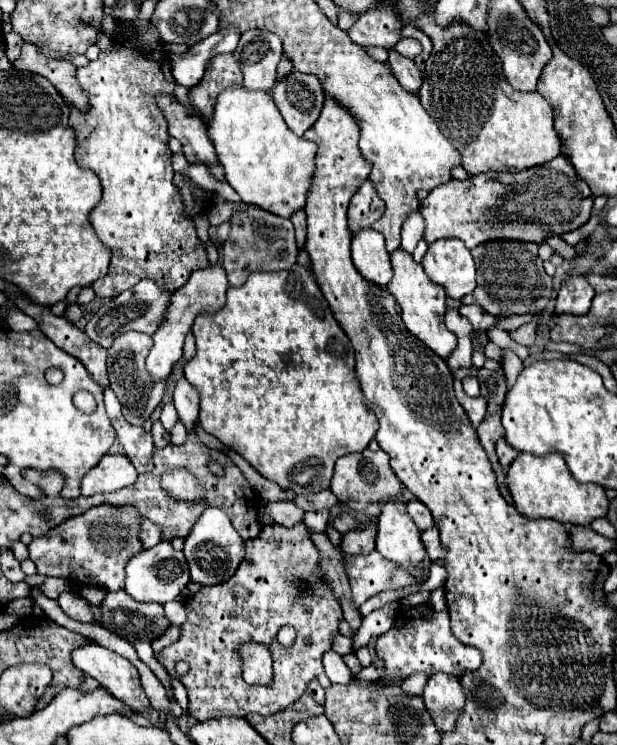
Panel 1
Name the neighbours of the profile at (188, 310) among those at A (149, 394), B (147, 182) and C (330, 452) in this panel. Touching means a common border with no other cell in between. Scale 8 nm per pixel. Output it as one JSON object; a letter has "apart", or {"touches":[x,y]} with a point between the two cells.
{"A":{"touches":[145,363]},"B":{"touches":[190,275]},"C":{"touches":[210,312]}}

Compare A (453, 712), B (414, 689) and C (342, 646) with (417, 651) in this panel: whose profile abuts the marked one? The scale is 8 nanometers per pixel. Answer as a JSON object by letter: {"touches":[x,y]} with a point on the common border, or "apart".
{"A":{"touches":[444,673]},"B":{"touches":[416,673]},"C":"apart"}

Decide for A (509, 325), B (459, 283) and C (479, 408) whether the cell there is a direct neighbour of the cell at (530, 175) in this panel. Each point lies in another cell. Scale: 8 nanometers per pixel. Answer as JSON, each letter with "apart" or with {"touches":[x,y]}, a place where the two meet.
{"A":"apart","B":{"touches":[451,237]},"C":"apart"}

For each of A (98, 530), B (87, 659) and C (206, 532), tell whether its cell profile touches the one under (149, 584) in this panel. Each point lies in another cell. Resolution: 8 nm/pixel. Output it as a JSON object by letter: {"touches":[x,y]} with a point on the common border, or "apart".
{"A":{"touches":[125,567]},"B":"apart","C":{"touches":[187,564]}}

